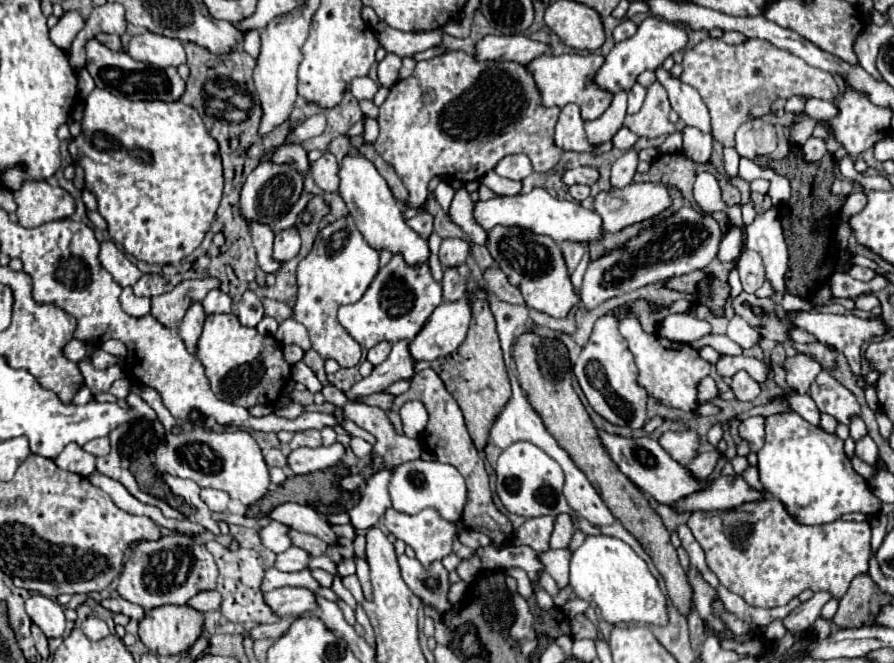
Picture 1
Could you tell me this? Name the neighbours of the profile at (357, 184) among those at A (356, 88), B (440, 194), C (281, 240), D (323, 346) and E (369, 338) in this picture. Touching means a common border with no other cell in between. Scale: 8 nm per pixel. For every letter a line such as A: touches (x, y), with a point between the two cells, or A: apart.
A: apart
B: apart
C: apart
D: touches (362, 235)
E: touches (407, 263)

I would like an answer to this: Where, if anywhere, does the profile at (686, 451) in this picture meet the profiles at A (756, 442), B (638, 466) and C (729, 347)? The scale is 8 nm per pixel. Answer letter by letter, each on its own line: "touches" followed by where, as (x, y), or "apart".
A: apart
B: touches (670, 455)
C: apart

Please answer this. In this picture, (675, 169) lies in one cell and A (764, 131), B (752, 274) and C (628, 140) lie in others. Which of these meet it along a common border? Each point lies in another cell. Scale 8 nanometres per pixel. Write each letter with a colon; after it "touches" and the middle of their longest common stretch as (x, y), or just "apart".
A: apart
B: apart
C: apart

